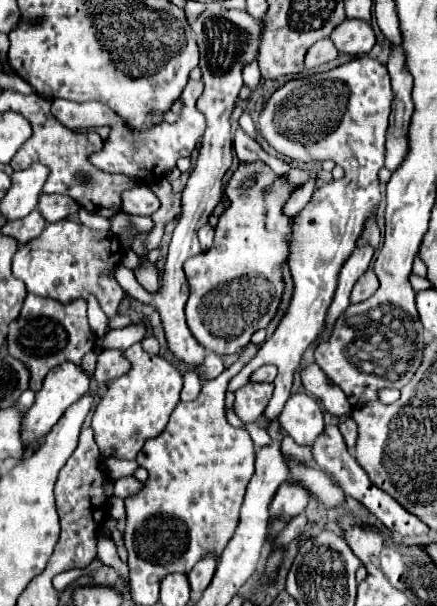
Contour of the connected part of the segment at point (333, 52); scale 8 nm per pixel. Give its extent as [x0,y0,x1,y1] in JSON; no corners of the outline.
[305,38,337,68]

